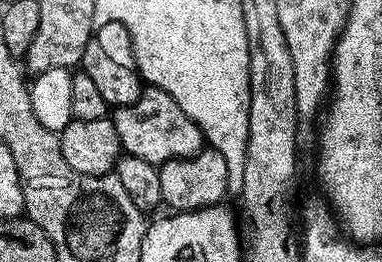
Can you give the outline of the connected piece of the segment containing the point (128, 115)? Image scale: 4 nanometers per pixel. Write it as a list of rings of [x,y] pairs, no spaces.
[[[142,90],[134,103],[116,108],[111,118],[119,133],[122,152],[143,157],[148,163],[160,165],[172,159],[186,159],[203,150],[203,136],[195,121],[191,121],[165,91]]]

